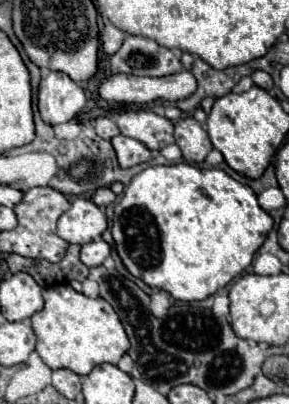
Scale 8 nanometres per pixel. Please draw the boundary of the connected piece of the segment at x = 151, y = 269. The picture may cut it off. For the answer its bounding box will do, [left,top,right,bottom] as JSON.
[113,163,273,301]

